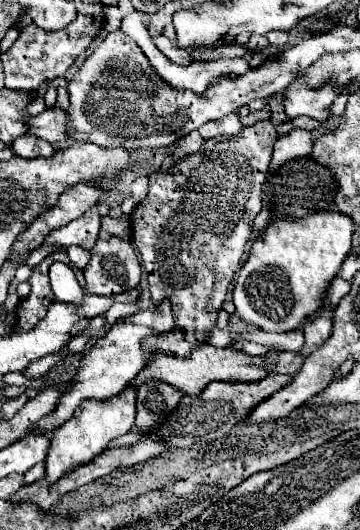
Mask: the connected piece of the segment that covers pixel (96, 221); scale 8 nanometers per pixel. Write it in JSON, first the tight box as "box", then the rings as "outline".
{"box":[44,206,100,250],"outline":[[[92,206],[90,210],[86,210],[78,220],[74,220],[72,224],[66,224],[60,230],[54,230],[44,244],[62,244],[62,246],[82,246],[86,250],[92,250],[92,246],[96,244],[100,232],[100,214],[98,208]]]}

